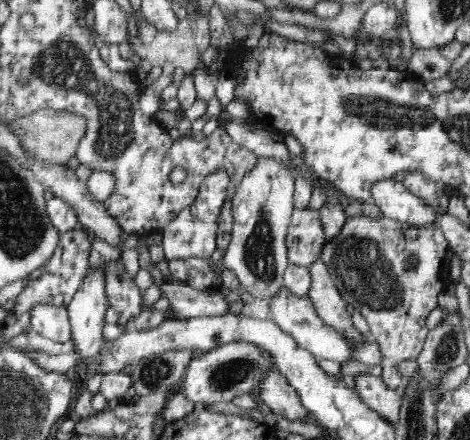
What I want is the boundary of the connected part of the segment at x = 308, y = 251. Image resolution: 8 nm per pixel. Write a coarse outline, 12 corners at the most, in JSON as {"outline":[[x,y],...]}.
{"outline":[[293,210],[289,263],[308,267],[326,242],[319,210]]}

